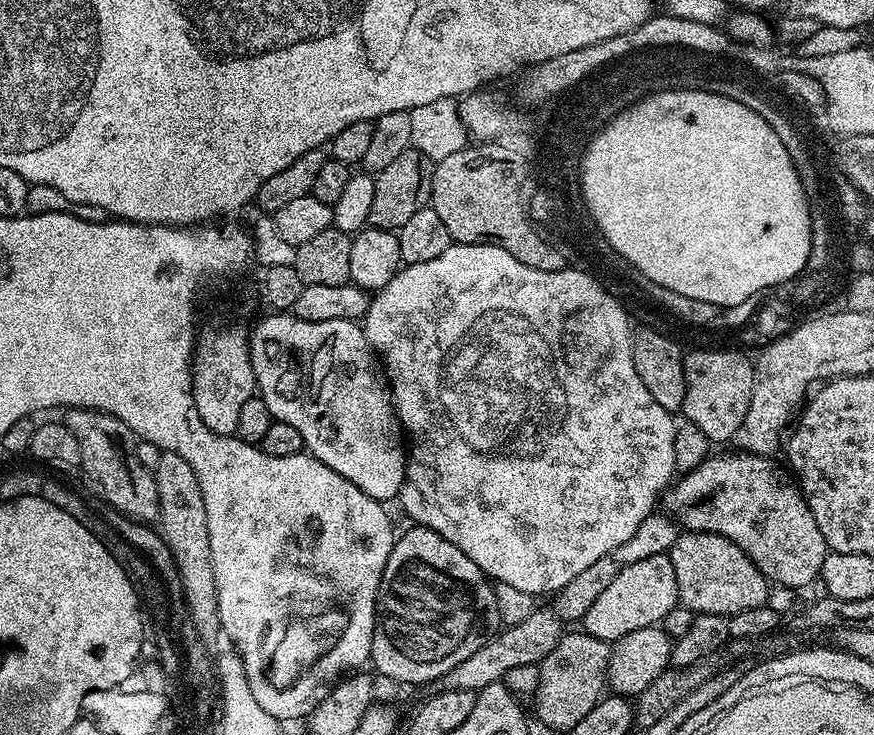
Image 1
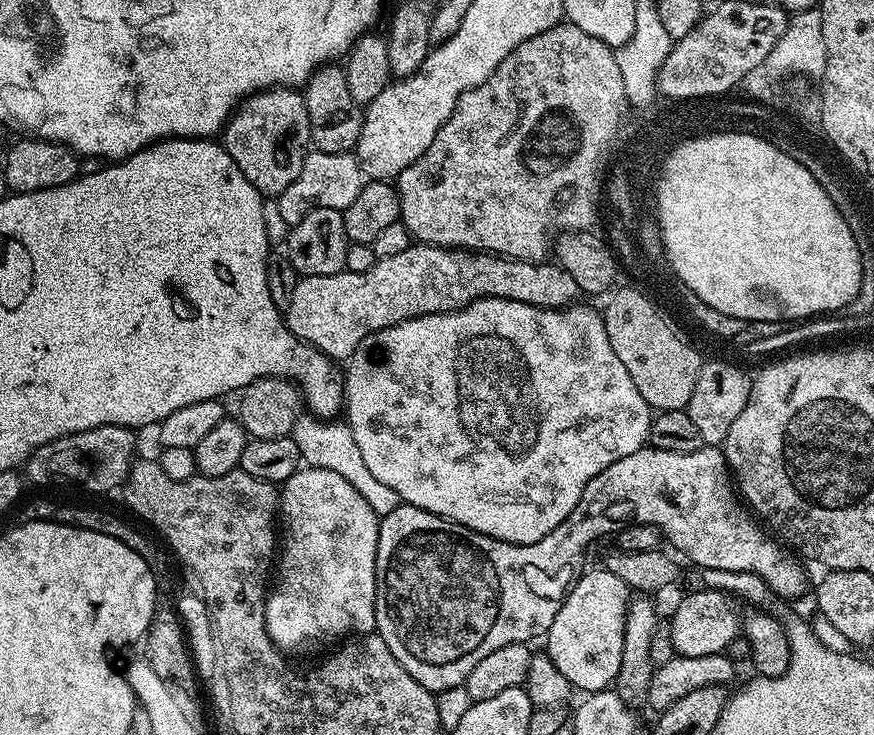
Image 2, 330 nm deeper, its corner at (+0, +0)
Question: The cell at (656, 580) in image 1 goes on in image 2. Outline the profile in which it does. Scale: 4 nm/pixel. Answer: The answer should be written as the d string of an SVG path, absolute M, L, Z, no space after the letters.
M585 571L577 579L546 633L546 654L558 666L562 678L584 694L605 691L615 681L622 662L622 634L630 599L629 586L622 578L599 571Z

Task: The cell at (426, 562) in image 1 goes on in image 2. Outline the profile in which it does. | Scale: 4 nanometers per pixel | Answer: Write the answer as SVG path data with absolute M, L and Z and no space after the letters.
M645 446L634 450L634 454L626 454L626 458L618 458L618 462L606 466L606 470L602 470L602 474L590 478L590 482L586 482L586 490L582 490L582 498L578 498L578 506L574 506L574 510L568 518L560 523L553 532L546 534L546 538L533 544L502 542L498 538L475 532L466 526L456 524L453 520L447 520L438 514L430 514L418 506L410 506L403 502L394 510L390 510L390 514L380 517L380 529L378 530L375 631L386 642L386 646L390 646L390 654L394 654L394 658L398 658L398 662L402 662L406 674L410 674L410 678L414 678L422 686L426 686L432 693L439 694L446 691L447 688L463 685L470 670L474 670L474 666L478 666L478 662L482 662L482 658L486 658L486 654L494 654L494 650L498 650L501 646L528 644L535 636L543 637L547 633L548 627L554 622L554 614L558 614L558 610L563 606L568 591L571 590L581 573L585 571L584 551L591 546L592 540L598 539L599 536L609 535L608 537L611 537L621 528L627 528L628 525L635 523L652 524L660 531L661 537L667 543L669 540L686 559L693 560L698 566L697 569L709 568L710 570L758 574L758 578L762 578L762 582L766 582L766 586L772 594L785 596L788 600L802 595L808 588L808 576L804 573L803 566L805 567L805 565L802 563L801 557L795 551L785 550L781 541L769 535L765 525L759 519L754 518L753 513L746 507L734 487L734 477L728 463L724 461L723 451L719 447L705 446L693 452L675 452L674 450Z

